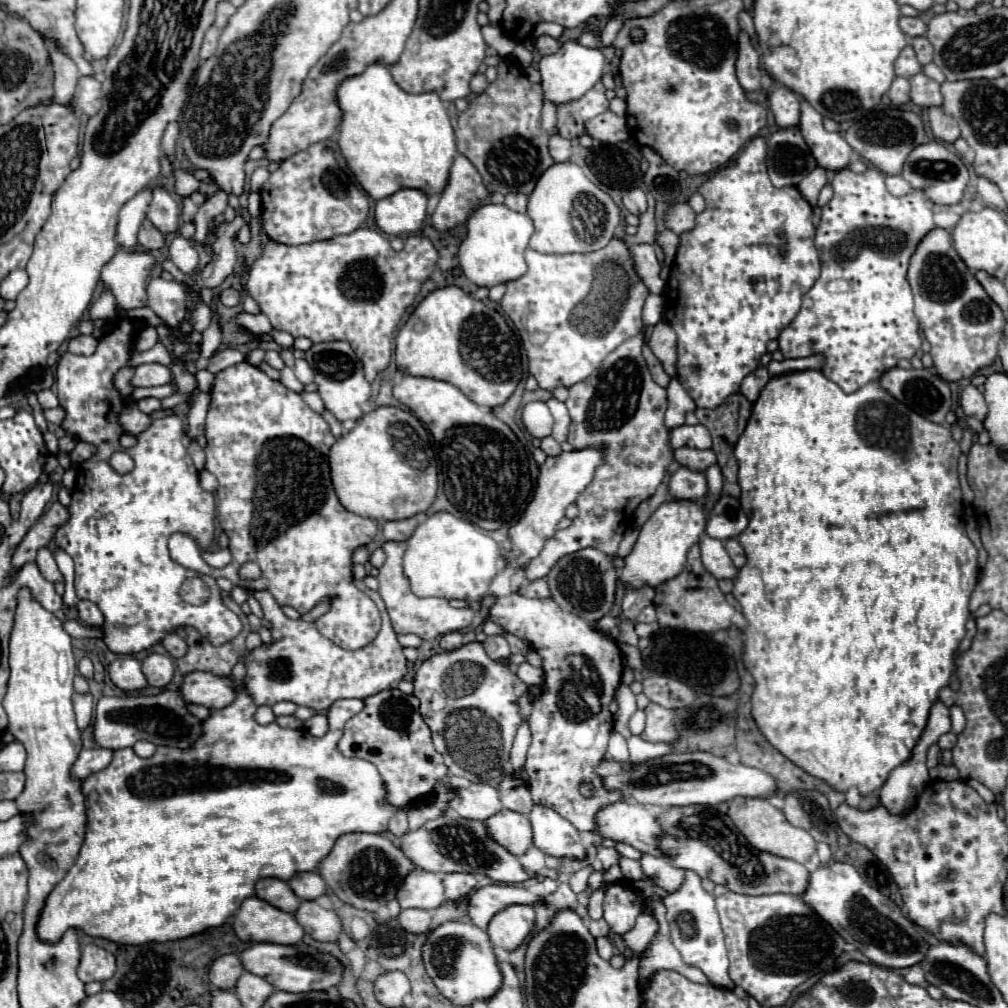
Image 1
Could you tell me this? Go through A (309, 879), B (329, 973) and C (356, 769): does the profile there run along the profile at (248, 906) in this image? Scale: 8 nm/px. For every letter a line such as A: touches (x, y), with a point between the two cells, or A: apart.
A: apart
B: touches (274, 943)
C: touches (240, 905)

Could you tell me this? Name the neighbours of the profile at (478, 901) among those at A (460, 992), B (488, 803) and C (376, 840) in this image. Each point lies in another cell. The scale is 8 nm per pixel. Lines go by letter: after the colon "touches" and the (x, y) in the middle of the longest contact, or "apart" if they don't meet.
A: touches (475, 925)
B: apart
C: apart

